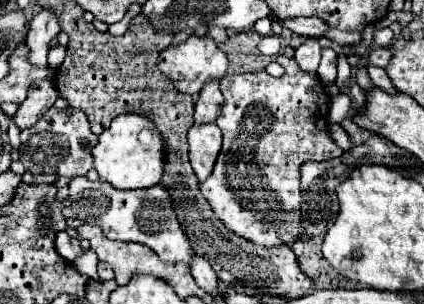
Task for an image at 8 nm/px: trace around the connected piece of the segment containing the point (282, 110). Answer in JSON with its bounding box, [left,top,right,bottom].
[201,55,343,245]

